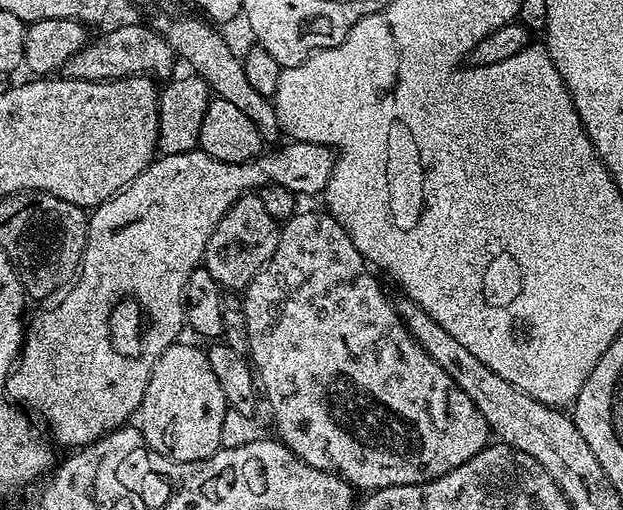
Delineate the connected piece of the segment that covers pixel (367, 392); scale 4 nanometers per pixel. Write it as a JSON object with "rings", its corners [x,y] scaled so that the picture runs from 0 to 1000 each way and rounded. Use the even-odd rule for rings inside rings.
{"rings":[[[485,410],[451,439],[443,496],[414,529],[411,543],[404,543],[404,551],[392,567],[395,665],[401,671],[398,702],[408,724],[413,757],[424,776],[424,790],[433,796],[433,806],[440,812],[445,859],[475,898],[486,900],[494,912],[515,924],[544,931],[554,947],[570,959],[583,955],[583,965],[587,967],[607,963],[613,955],[668,951],[685,947],[700,935],[713,935],[713,927],[764,896],[764,888],[775,884],[790,861],[787,835],[777,825],[764,794],[751,786],[751,771],[737,763],[726,739],[719,739],[719,731],[713,731],[713,724],[706,724],[706,716],[700,716],[700,708],[693,708],[693,700],[681,692],[676,673],[658,659],[657,647],[645,635],[645,624],[639,620],[637,600],[629,586],[626,594],[624,582],[613,573],[605,543],[608,545],[591,522],[586,504],[571,488],[565,465],[559,465],[559,457],[528,418],[517,410]]]}

